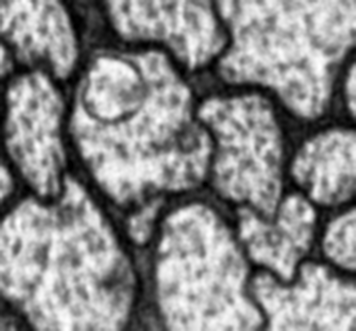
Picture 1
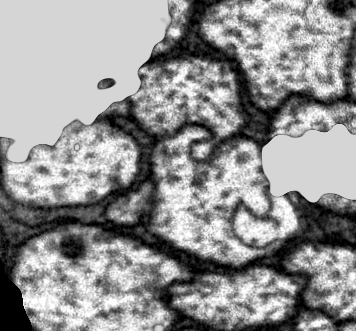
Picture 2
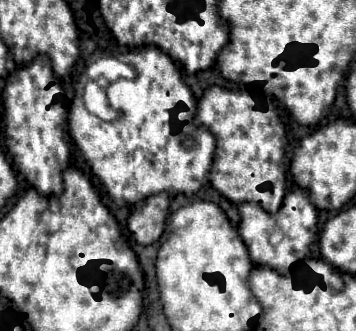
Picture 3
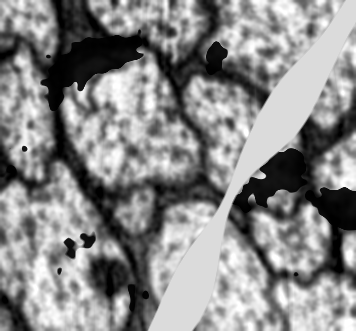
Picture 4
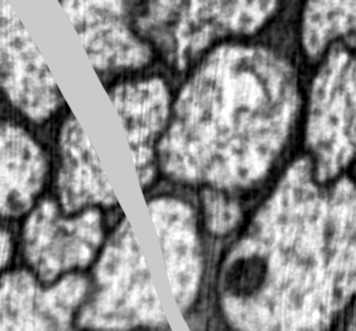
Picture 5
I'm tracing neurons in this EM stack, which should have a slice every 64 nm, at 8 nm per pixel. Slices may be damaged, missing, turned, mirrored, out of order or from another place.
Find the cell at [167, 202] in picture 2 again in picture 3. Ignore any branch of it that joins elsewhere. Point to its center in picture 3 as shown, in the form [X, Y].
[141, 154]

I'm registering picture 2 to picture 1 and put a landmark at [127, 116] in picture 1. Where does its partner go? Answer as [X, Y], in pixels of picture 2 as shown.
[235, 207]

